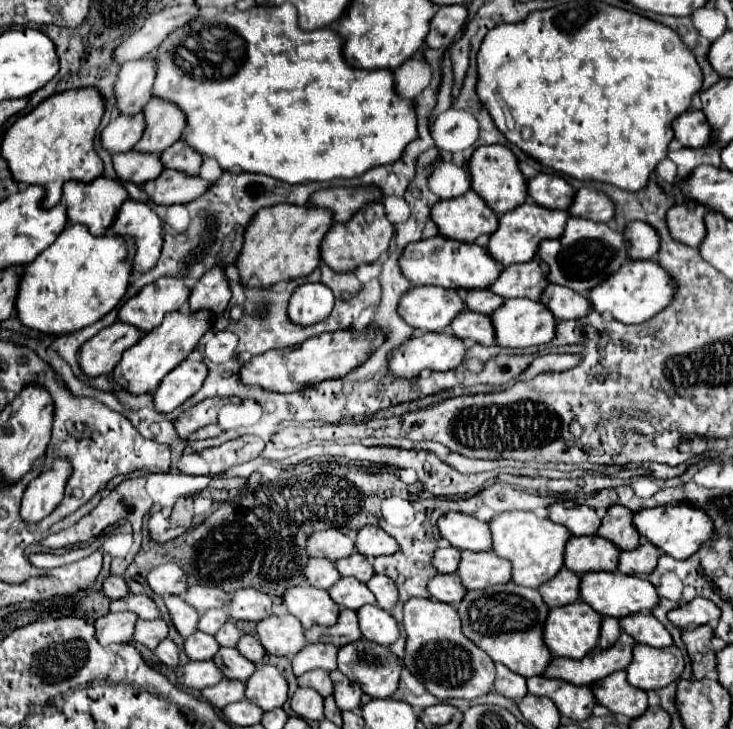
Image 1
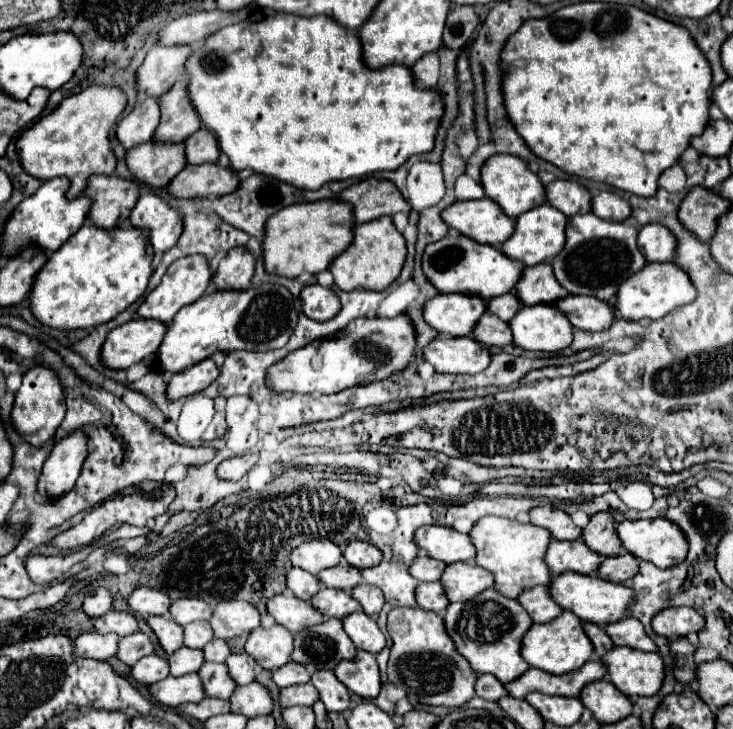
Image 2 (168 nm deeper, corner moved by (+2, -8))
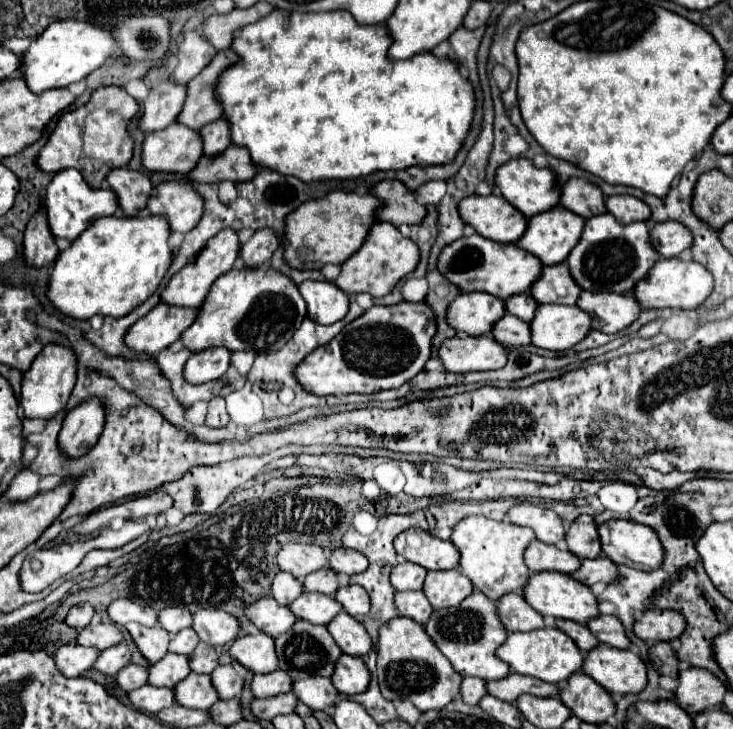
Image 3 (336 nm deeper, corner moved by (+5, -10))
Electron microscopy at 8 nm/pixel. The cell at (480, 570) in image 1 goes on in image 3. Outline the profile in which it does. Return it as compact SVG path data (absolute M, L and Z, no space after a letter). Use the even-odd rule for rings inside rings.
M457 569L429 571L423 583L423 593L433 609L445 609L459 605L467 595L471 595L473 585Z

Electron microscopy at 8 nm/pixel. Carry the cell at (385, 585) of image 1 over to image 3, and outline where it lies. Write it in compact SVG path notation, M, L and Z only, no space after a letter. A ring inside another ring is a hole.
M357 585L339 587L335 593L335 599L355 619L363 619L369 613L369 595L365 595L363 587L357 587Z

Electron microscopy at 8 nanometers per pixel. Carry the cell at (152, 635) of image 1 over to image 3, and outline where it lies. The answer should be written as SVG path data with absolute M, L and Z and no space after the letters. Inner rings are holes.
M119 643L119 645L115 645L115 647L105 649L105 651L97 657L97 661L93 663L93 669L99 671L99 673L105 673L105 675L115 675L115 673L121 671L125 665L129 665L129 657L131 657L131 653L129 653L127 645Z

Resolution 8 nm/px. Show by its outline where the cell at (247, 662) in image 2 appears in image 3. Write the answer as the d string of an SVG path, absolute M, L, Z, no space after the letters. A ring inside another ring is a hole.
M219 665L211 673L211 683L217 691L217 697L223 701L235 699L243 689L243 679L235 673L235 669L231 665Z

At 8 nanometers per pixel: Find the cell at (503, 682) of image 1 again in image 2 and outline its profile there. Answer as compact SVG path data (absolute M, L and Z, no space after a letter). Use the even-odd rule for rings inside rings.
M480 675L476 681L476 695L488 701L500 701L502 697L508 695L508 691L500 681L496 681L496 677Z

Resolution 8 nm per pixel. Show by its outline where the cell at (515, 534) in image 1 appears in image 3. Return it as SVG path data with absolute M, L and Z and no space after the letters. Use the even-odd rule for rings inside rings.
M465 517L453 527L449 541L461 555L459 571L491 601L497 601L505 593L521 591L525 579L531 575L523 563L523 551L533 541L533 531L527 527L517 527L507 521L491 521L487 517Z

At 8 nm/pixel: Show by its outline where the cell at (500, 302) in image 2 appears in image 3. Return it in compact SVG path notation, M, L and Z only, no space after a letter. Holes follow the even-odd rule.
M521 293L521 295L513 295L505 301L505 307L507 307L507 313L513 313L517 315L519 319L525 319L525 321L531 321L535 317L535 311L539 307L539 303L529 295L529 293Z

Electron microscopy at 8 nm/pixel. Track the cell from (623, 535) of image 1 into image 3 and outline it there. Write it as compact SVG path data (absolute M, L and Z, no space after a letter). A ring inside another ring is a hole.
M579 515L567 535L565 535L565 543L567 549L577 555L579 559L595 559L601 555L601 545L599 545L599 535L597 535L597 527L593 517L589 515Z

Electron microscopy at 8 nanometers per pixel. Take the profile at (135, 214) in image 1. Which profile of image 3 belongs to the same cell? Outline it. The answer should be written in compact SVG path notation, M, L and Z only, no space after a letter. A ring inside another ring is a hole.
M187 179L159 183L149 199L149 211L165 215L173 231L191 231L203 215L203 197Z

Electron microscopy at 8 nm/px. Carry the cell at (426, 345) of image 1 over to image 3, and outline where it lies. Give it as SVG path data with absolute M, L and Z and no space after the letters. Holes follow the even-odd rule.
M489 335L481 337L453 337L439 347L439 359L447 371L487 371L501 369L507 363L507 347Z

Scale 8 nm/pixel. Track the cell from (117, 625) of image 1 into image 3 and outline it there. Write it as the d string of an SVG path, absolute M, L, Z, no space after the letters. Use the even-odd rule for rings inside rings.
M63 645L63 647L57 649L53 659L55 659L57 669L61 671L61 675L65 675L65 677L79 677L81 673L91 669L91 665L97 659L97 653L99 651L93 651L91 647Z

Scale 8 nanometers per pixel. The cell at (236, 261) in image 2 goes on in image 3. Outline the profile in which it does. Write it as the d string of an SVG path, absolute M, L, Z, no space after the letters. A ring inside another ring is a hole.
M261 229L247 243L241 245L239 257L243 259L245 267L267 267L277 247L279 247L277 233L273 229Z

